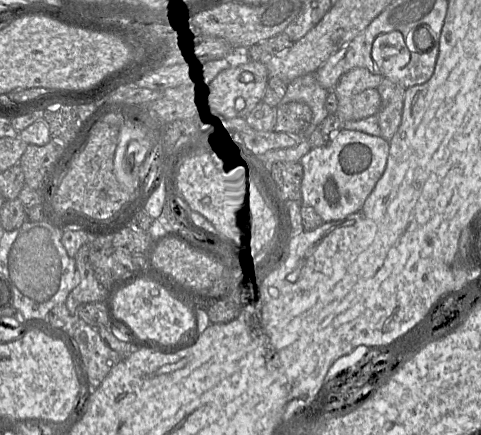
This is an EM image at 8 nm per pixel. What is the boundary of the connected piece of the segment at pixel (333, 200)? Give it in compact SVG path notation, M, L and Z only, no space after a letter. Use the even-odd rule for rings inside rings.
M341 128L325 146L313 147L299 161L303 166L302 205L313 207L323 222L337 221L358 211L383 175L390 143L382 136Z

